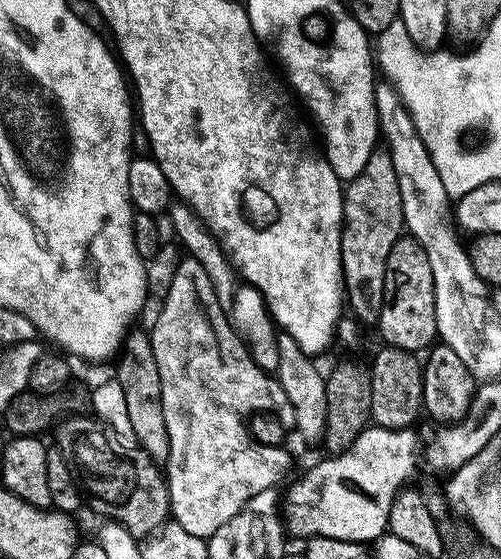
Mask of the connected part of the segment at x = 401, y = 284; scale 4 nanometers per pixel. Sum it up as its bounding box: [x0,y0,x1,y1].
[379,236,437,352]

